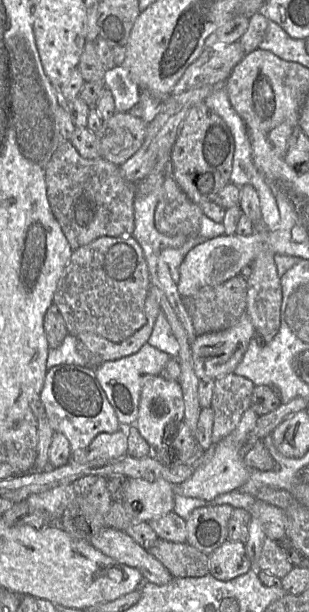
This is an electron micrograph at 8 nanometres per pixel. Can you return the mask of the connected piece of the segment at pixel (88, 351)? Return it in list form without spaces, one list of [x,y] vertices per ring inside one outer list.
[[[150,292],[145,301],[144,312],[147,318],[145,325],[122,342],[114,343],[89,332],[75,336],[78,340],[77,350],[87,362],[85,367],[96,368],[104,362],[137,353],[148,342],[160,312],[160,305],[154,294]]]

